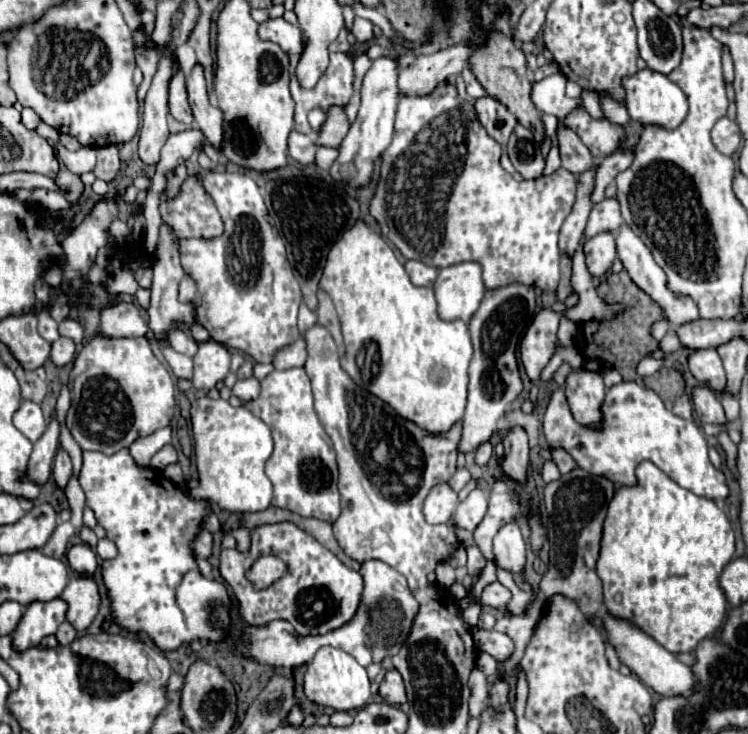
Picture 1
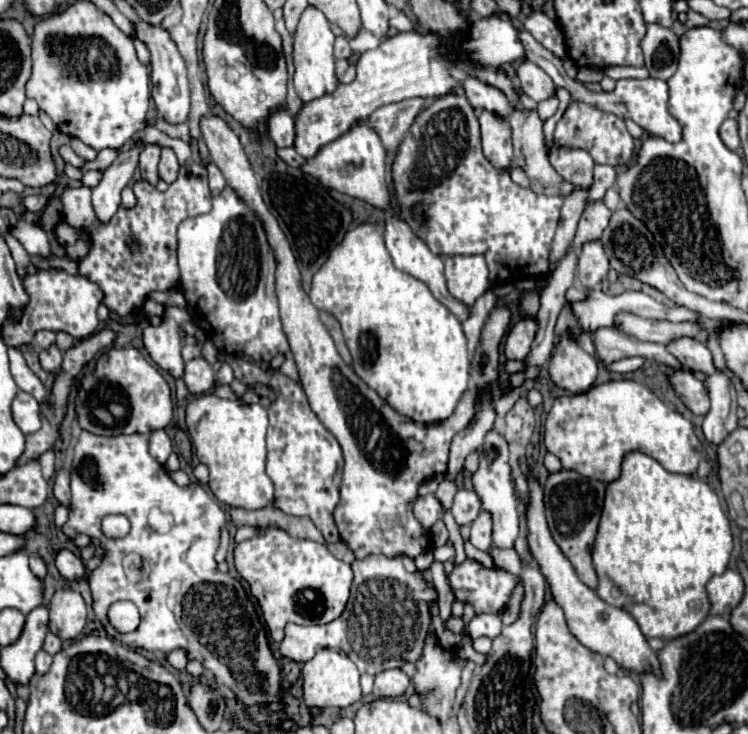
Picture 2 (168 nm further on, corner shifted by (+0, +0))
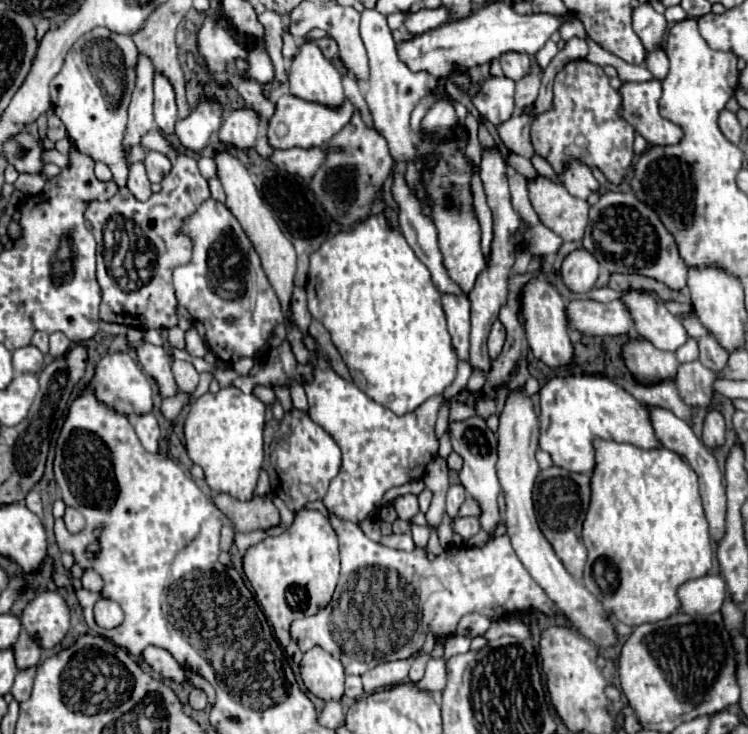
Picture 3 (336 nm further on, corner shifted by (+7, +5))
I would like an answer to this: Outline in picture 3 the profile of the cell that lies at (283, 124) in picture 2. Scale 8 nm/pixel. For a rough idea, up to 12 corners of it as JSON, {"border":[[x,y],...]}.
{"border":[[239,78],[237,92],[255,108],[261,120],[269,120],[275,104],[263,96],[257,80]]}

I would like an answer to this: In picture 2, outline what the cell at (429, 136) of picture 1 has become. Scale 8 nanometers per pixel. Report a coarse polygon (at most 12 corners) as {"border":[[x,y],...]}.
{"border":[[464,95],[396,149],[398,217],[490,283],[550,273],[564,195],[482,153]]}

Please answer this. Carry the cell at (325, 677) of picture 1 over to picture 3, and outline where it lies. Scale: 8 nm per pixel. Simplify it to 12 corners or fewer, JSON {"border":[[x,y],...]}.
{"border":[[315,646],[303,654],[301,678],[323,700],[343,696],[343,664]]}

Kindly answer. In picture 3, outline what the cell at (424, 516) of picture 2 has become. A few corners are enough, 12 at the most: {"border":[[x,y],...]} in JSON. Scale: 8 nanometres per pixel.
{"border":[[405,494],[393,500],[401,520],[419,512],[417,496]]}

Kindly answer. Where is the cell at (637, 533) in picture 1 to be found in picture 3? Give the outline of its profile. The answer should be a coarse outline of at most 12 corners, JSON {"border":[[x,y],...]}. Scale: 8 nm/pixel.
{"border":[[593,440],[583,584],[627,626],[713,548],[697,474]]}

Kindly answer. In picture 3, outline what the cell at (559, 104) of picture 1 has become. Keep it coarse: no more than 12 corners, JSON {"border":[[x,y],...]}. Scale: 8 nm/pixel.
{"border":[[521,52],[499,58],[503,74],[519,80],[529,72],[531,58]]}

